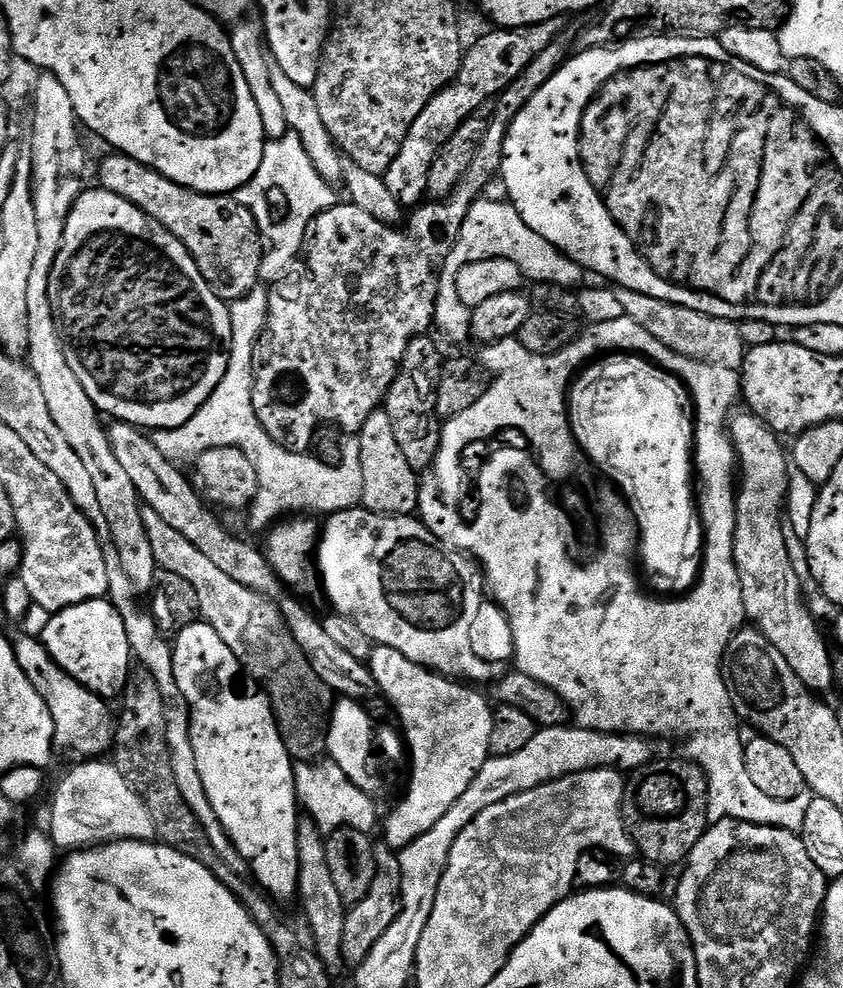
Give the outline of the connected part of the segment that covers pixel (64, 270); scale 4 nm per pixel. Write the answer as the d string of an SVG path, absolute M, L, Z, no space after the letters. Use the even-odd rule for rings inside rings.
M103 190L95 191L81 191L80 197L76 200L66 222L62 250L58 250L58 258L50 274L50 302L54 306L54 318L62 338L66 362L70 362L70 370L74 370L78 382L82 382L82 390L86 390L94 407L105 417L112 416L110 418L113 421L124 421L141 430L180 428L206 403L210 394L214 394L218 382L222 382L226 374L228 355L232 353L232 313L229 305L214 294L206 278L202 278L186 246L182 246L182 242L178 242L178 238L174 238L174 234L166 230L166 226L162 226L154 218L147 216L141 208L126 202L126 198L118 194Z

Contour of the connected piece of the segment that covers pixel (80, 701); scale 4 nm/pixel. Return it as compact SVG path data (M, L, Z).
M25 634L18 636L12 640L12 649L30 686L38 692L42 702L48 707L54 726L52 738L55 747L65 748L66 751L80 756L76 758L103 757L103 752L107 753L113 747L114 724L108 721L109 701L82 686L72 676L66 675L46 650L43 639Z

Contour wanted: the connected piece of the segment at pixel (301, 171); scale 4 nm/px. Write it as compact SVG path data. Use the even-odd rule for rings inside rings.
M296 135L277 136L265 143L262 166L258 166L258 174L254 174L248 184L239 188L234 198L242 206L246 206L246 210L250 210L250 214L256 219L256 227L261 237L270 245L272 260L270 256L262 264L267 275L269 272L272 278L279 277L282 266L291 264L300 255L304 247L304 235L312 219L338 203L338 196L332 188L335 187L324 180L318 170L314 170L310 154L306 154Z

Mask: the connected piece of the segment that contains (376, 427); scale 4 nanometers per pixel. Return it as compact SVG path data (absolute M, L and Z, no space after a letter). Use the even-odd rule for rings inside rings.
M377 410L366 418L358 433L360 461L362 462L363 507L371 512L384 512L388 516L406 516L417 511L420 503L420 480L417 469L406 462L406 454L394 438L394 426L390 426L388 413Z

